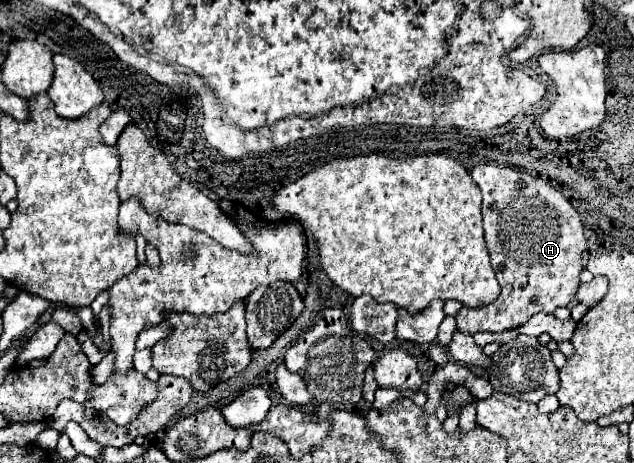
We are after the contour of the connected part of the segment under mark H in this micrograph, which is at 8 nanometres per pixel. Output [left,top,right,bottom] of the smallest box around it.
[456,165,588,335]

